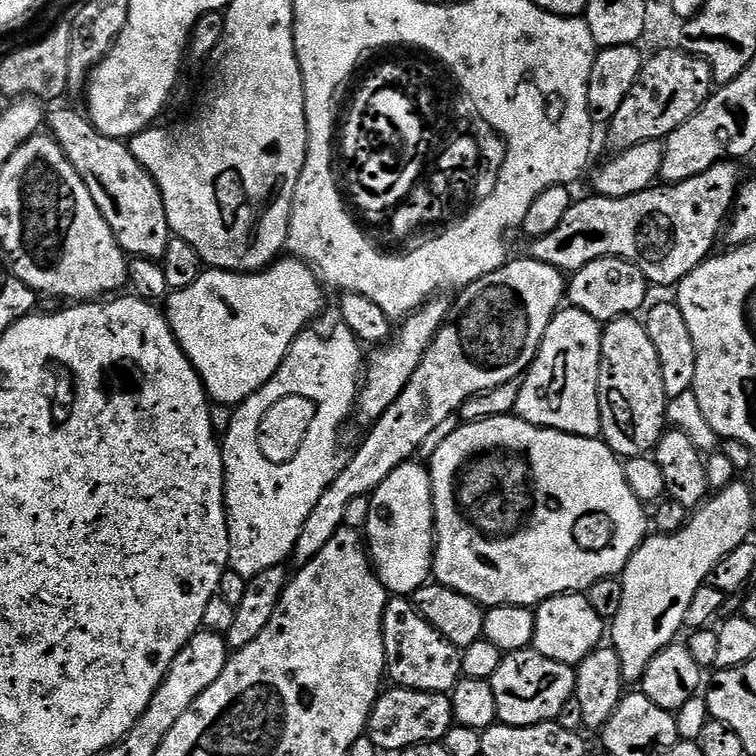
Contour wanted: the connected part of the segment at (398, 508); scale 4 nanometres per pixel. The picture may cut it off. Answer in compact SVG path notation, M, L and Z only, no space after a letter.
M417 462L398 466L370 497L366 547L382 586L393 597L408 598L433 575L436 554L436 519L432 501L432 474Z

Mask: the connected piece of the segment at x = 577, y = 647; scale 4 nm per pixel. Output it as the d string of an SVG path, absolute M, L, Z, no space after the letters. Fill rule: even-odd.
M565 594L543 600L535 609L536 633L532 639L532 648L554 662L578 666L591 652L601 647L606 636L606 620L595 612L587 595Z

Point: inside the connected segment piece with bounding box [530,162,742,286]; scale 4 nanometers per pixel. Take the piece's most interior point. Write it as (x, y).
(667, 231)

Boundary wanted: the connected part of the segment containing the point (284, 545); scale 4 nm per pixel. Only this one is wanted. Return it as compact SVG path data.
M337 323L337 328L329 336L315 336L312 330L305 330L300 333L298 339L292 343L282 366L250 398L246 398L244 403L235 409L232 421L228 424L228 433L222 436L222 451L224 454L224 508L228 512L228 541L230 550L228 551L228 562L230 568L238 574L251 578L262 574L262 570L270 570L274 566L284 564L285 561L295 553L298 534L302 534L302 526L306 526L306 518L310 518L310 512L314 506L318 506L318 500L322 494L338 478L338 474L344 469L345 457L340 457L340 431L344 428L344 423L350 420L353 415L356 398L362 387L362 365L365 363L365 353L362 345L356 336L343 324Z

